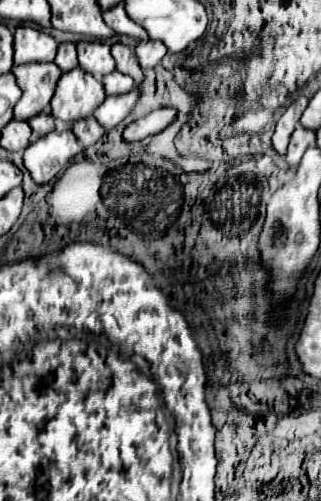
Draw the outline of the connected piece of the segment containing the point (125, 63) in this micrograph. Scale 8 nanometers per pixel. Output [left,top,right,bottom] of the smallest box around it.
[112,44,144,84]

